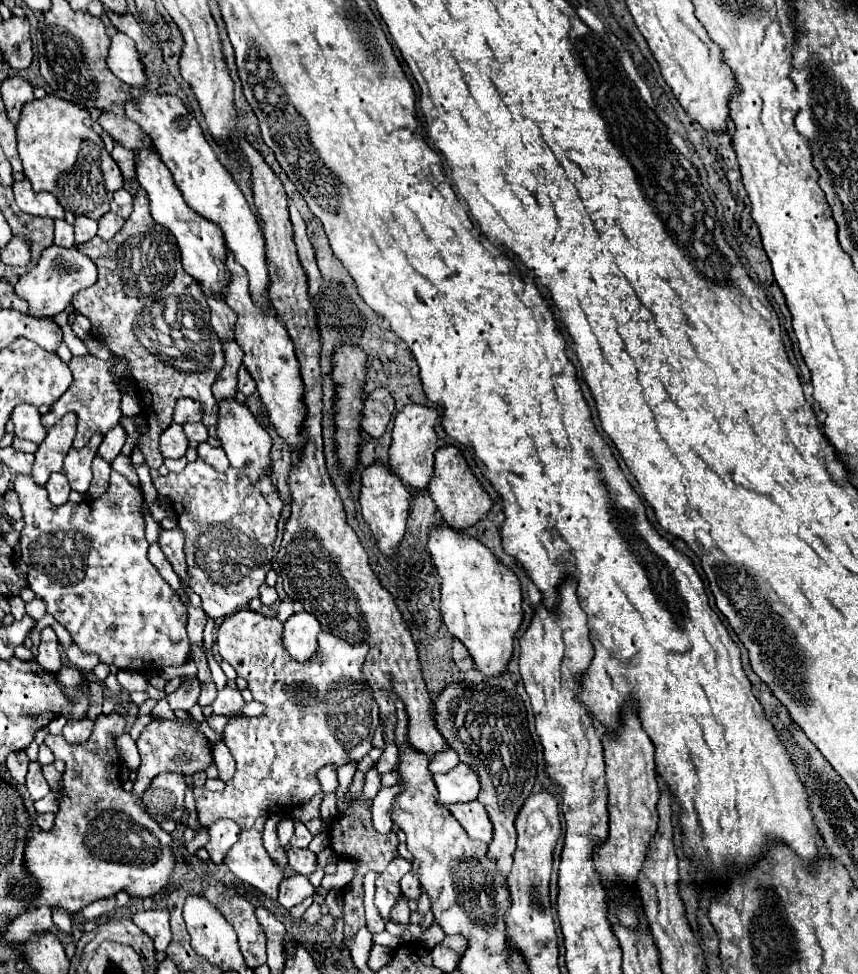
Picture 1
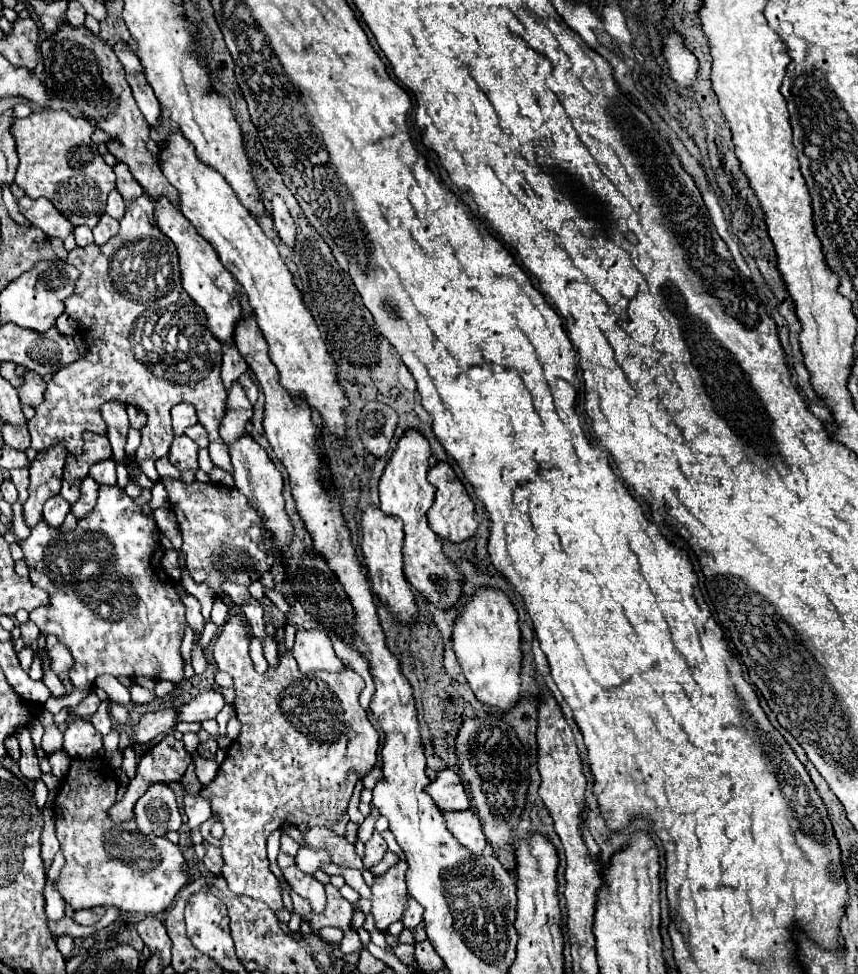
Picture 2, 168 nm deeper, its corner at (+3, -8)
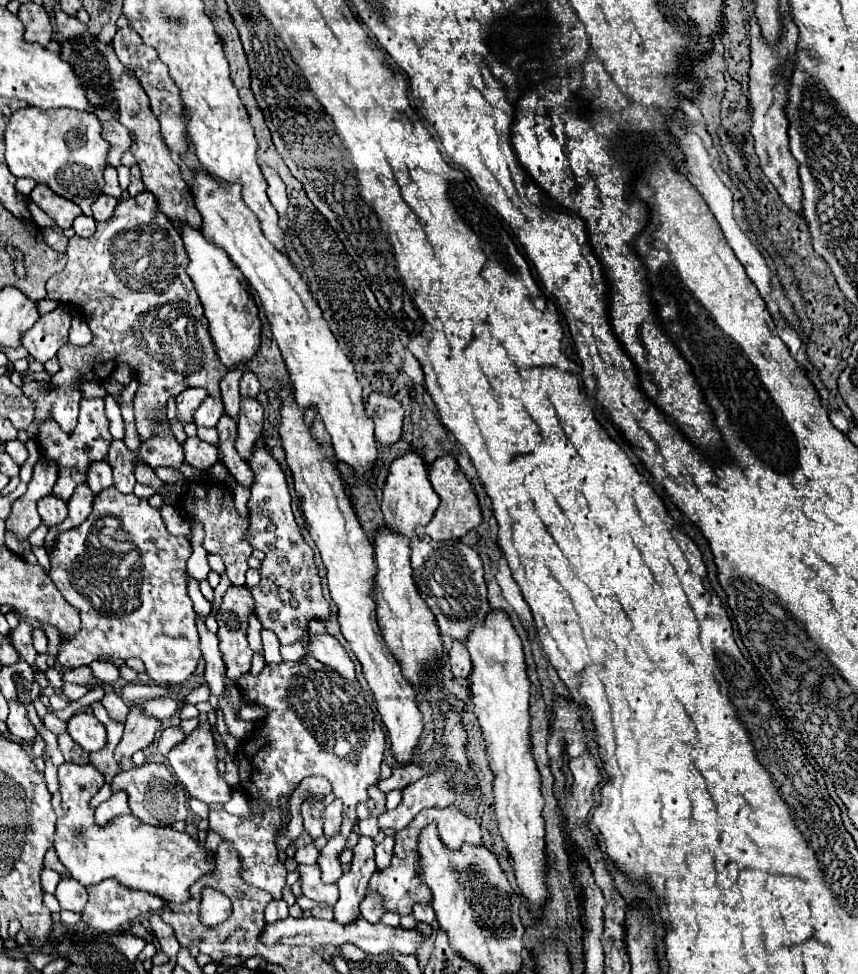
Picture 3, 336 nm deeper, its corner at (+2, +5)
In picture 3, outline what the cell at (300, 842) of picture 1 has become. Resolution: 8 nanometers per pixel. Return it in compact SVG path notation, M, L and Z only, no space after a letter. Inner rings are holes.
M308 846L308 848L298 848L294 860L298 864L316 864L318 856L320 856L320 850L316 846Z

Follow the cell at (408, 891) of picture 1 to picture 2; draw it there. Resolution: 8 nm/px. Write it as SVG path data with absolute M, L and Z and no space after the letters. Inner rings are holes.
M407 895L407 903L405 903L405 913L403 913L403 923L405 927L417 927L423 919L423 911L421 907L415 903L413 897Z

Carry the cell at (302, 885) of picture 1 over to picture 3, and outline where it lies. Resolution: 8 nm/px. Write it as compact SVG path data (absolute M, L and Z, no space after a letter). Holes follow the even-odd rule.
M272 900L268 906L266 906L266 914L264 914L264 920L266 924L272 924L272 922L278 922L282 918L288 916L288 906L284 900Z

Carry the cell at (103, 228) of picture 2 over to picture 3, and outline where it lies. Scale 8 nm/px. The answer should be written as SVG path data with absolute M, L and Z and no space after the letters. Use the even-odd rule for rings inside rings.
M100 194L98 200L92 204L92 210L94 210L94 220L96 222L106 222L112 218L114 214L114 208L118 204L118 198L112 198L112 196L106 196L106 194Z

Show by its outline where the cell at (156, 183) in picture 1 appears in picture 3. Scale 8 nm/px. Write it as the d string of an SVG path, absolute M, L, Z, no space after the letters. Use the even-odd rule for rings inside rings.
M182 226L180 232L182 232L182 240L190 258L186 272L192 278L196 292L200 296L200 302L204 306L208 332L212 336L220 362L226 368L248 362L258 352L262 326L260 326L258 308L254 304L246 278L240 274L240 270L232 264L232 260L226 256L222 248L214 246L212 242L206 242L200 230L194 230L192 226Z

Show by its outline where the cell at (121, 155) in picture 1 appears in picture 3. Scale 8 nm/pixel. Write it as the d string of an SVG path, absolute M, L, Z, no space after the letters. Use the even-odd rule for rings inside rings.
M132 166L130 168L130 186L128 186L128 194L130 196L136 196L136 194L140 194L140 192L144 192L146 188L144 188L144 182L142 182L142 174L140 174L140 168L138 166Z

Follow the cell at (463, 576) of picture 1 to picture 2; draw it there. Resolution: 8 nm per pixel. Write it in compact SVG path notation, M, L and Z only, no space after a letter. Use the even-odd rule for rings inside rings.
M479 587L473 597L465 603L453 623L453 651L457 661L479 701L507 711L517 703L519 697L519 665L521 665L521 631L519 631L519 615L509 599L509 595L501 589Z

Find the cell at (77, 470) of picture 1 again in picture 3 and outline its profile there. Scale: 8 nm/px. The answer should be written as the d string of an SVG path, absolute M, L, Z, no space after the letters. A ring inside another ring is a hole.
M94 398L94 400L82 400L80 402L80 416L78 416L78 426L74 428L72 434L66 434L50 416L42 426L38 426L38 438L36 438L38 448L42 450L44 460L54 460L58 464L58 480L54 484L52 496L58 496L60 500L68 502L70 496L74 494L76 486L86 482L86 474L92 462L104 460L108 454L108 448L112 444L112 436L108 432L108 418L104 414L104 400Z

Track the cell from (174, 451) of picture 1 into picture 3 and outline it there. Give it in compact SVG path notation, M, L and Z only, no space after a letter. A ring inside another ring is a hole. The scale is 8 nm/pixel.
M186 438L184 458L196 470L210 470L218 462L218 450L216 446L202 442L200 438Z

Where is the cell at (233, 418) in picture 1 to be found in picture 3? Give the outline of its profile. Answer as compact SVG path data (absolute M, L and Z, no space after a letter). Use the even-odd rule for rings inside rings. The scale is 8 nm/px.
M266 448L254 450L248 464L256 482L250 488L250 526L246 530L246 540L252 548L258 548L266 554L260 568L262 580L252 588L252 596L256 600L256 618L266 630L272 630L278 636L280 644L294 644L304 640L312 620L330 618L330 606L322 594L318 568L314 564L314 552L304 542L294 520L284 470L268 454Z

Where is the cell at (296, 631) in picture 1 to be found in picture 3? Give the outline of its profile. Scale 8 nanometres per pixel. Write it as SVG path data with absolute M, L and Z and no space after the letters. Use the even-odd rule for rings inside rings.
M330 634L310 636L308 650L310 650L310 654L314 654L316 660L320 660L322 664L334 668L346 680L356 682L354 662L350 660L350 656L346 654L346 650L342 648L342 644L334 636L330 636Z

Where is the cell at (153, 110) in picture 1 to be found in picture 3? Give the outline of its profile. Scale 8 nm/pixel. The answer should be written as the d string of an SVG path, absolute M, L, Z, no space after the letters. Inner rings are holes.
M202 174L194 178L192 192L196 208L204 218L202 234L230 256L262 300L272 334L290 372L296 404L304 412L304 422L310 426L316 418L320 418L330 434L336 462L348 464L354 470L354 476L366 482L378 460L374 422L364 412L362 386L356 380L356 370L348 356L340 350L322 310L310 296L306 282L292 262L264 238L260 222L256 214L244 206L238 186L214 182L214 178Z

